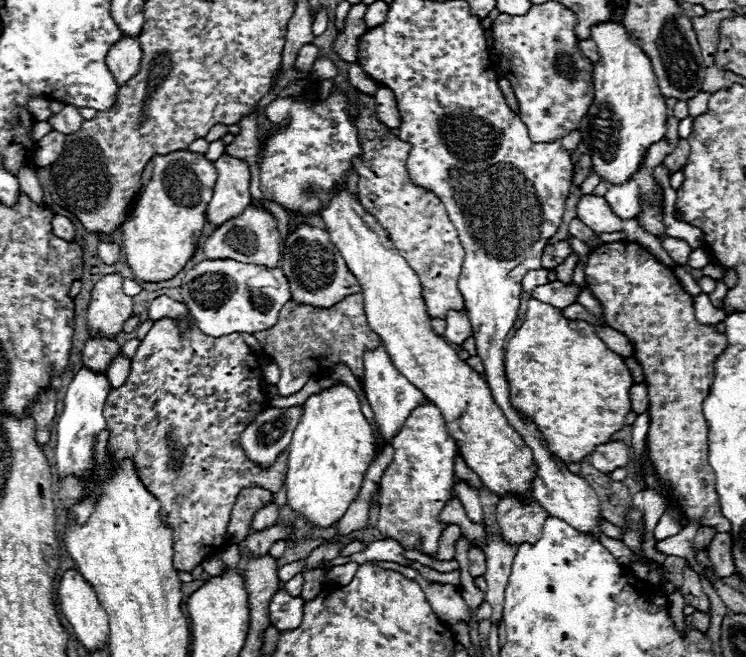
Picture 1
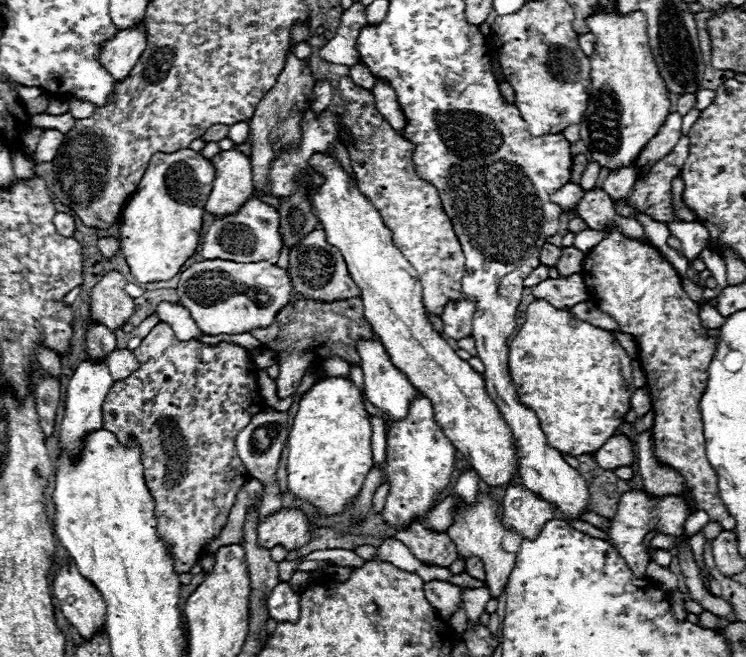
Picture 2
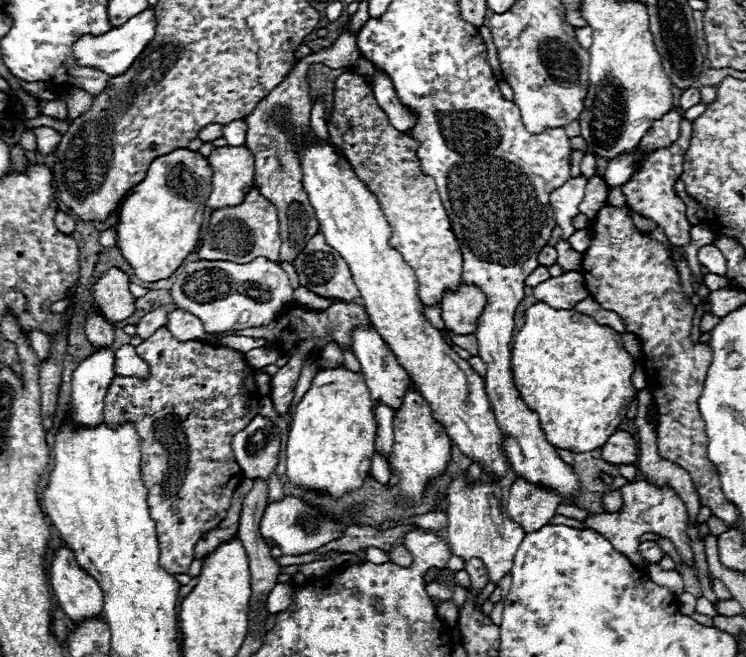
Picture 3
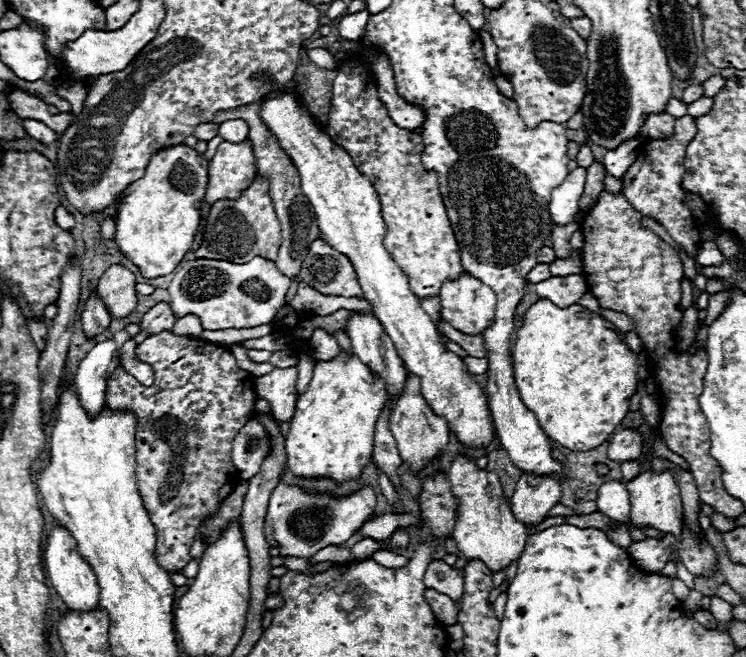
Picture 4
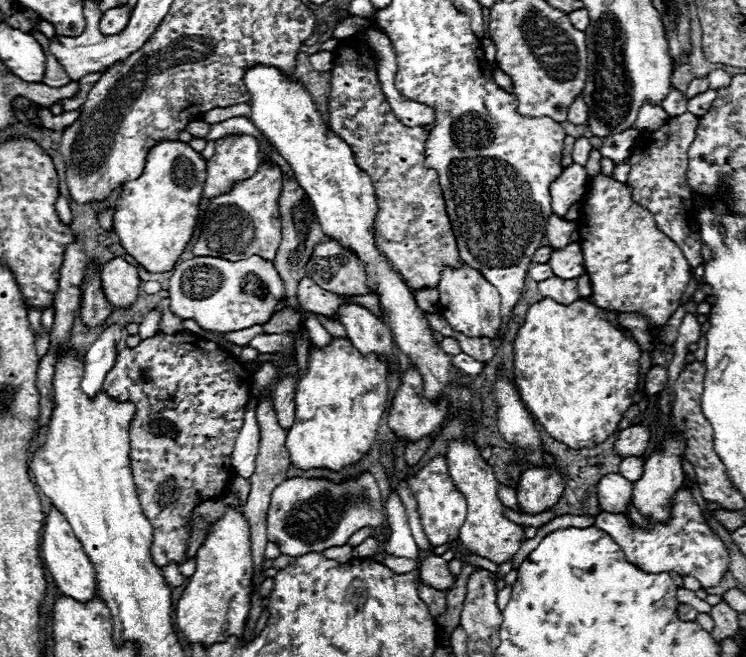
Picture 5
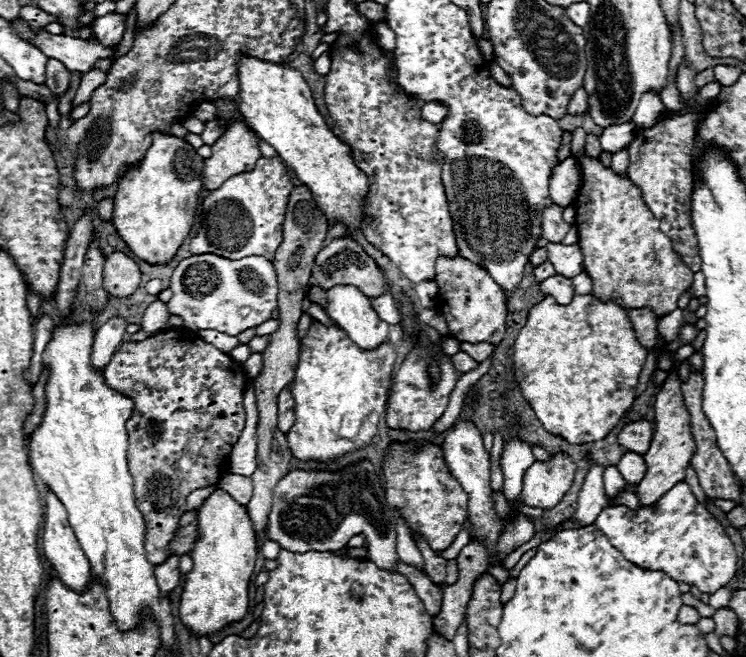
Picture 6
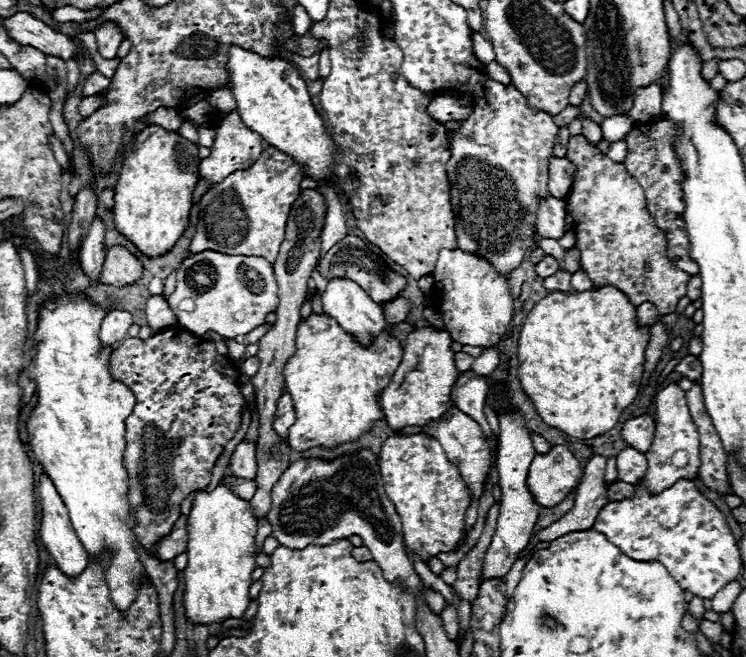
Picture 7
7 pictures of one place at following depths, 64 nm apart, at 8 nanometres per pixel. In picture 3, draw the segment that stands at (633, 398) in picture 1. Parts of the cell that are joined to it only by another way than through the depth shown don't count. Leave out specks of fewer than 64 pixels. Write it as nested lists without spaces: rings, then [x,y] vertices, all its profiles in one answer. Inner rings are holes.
[[[638,390],[638,402],[640,402],[640,406],[638,406],[638,416],[636,416],[636,426],[638,426],[638,436],[640,436],[640,444],[638,444],[638,446],[640,446],[640,450],[638,450],[638,468],[644,472],[644,478],[646,478],[648,482],[654,482],[654,484],[658,484],[658,486],[668,484],[668,486],[672,486],[672,488],[678,492],[678,496],[684,500],[684,506],[686,506],[686,512],[688,512],[688,528],[686,528],[686,532],[688,532],[688,538],[690,538],[690,544],[692,544],[692,552],[694,552],[694,558],[696,558],[696,570],[698,570],[700,580],[702,580],[704,596],[706,596],[710,602],[718,602],[716,594],[710,590],[710,584],[708,584],[708,580],[706,580],[708,564],[706,564],[706,554],[704,554],[704,538],[700,538],[698,524],[696,524],[696,518],[698,518],[698,512],[700,512],[700,498],[698,498],[698,494],[696,494],[696,488],[694,488],[692,478],[688,476],[688,472],[684,472],[684,468],[676,466],[674,462],[664,460],[664,458],[658,456],[658,448],[656,448],[656,438],[658,438],[658,436],[656,436],[656,426],[646,420],[646,410],[648,410],[650,400],[652,400],[650,390]]]

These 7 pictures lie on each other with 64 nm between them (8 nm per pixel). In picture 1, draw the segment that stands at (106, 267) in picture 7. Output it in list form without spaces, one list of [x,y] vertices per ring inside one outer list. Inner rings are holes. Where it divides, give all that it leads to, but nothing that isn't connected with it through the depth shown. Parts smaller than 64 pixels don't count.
[[[106,274],[94,286],[86,316],[90,334],[102,332],[108,338],[114,338],[132,316],[132,298],[124,294],[122,282],[124,278],[120,274]]]

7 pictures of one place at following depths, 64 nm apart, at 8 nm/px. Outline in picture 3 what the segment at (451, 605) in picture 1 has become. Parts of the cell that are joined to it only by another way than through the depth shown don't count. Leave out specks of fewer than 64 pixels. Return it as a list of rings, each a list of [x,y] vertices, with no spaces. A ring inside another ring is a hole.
[[[431,582],[426,585],[426,591],[431,600],[437,602],[450,601],[453,590],[449,584]]]

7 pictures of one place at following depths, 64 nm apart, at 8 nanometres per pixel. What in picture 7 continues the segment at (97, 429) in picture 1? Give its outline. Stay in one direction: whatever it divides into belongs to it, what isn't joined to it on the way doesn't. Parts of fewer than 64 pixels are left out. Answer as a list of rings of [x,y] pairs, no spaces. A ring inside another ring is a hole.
[[[112,310],[106,314],[104,322],[102,322],[102,328],[100,328],[100,340],[102,344],[108,344],[112,346],[114,342],[120,342],[128,328],[132,326],[132,314],[130,312],[124,312],[124,310]]]

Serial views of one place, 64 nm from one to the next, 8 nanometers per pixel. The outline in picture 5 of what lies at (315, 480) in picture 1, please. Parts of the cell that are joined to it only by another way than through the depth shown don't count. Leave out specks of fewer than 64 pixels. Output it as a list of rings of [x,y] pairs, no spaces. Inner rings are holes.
[[[334,338],[328,346],[308,348],[308,368],[306,374],[296,378],[296,420],[288,430],[286,444],[290,460],[294,466],[308,468],[330,468],[340,470],[346,464],[352,464],[366,454],[376,438],[378,424],[388,406],[388,362],[376,354],[362,356],[348,338]]]

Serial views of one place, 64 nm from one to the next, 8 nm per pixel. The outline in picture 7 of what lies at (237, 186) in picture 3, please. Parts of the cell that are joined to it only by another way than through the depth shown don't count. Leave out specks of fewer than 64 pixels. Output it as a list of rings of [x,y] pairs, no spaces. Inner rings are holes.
[[[236,110],[230,114],[224,114],[224,116],[216,116],[216,118],[212,118],[212,122],[216,128],[216,140],[214,140],[214,146],[210,148],[210,156],[200,162],[200,176],[206,178],[210,184],[216,184],[216,182],[224,180],[224,176],[230,176],[236,170],[250,168],[262,154],[266,142],[260,134],[256,134],[244,126],[244,122],[240,120]]]

